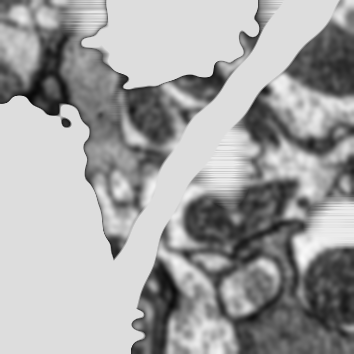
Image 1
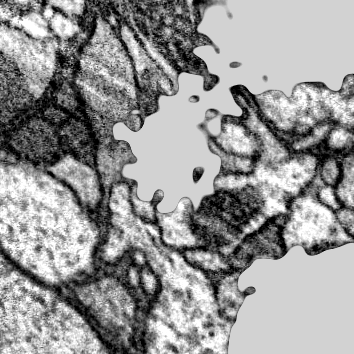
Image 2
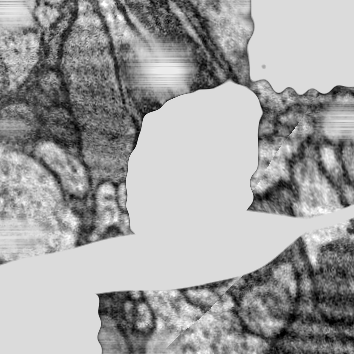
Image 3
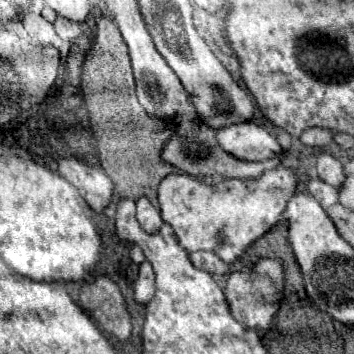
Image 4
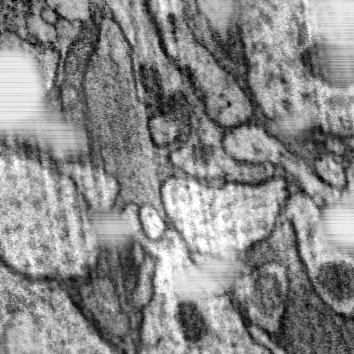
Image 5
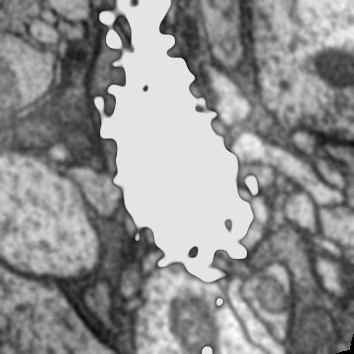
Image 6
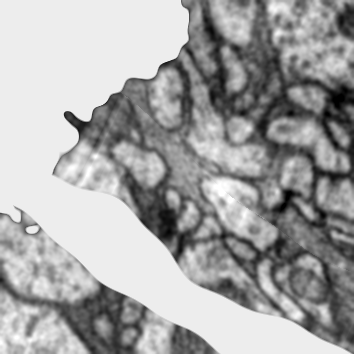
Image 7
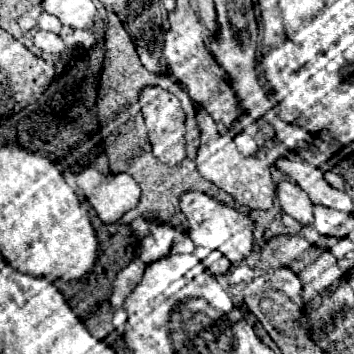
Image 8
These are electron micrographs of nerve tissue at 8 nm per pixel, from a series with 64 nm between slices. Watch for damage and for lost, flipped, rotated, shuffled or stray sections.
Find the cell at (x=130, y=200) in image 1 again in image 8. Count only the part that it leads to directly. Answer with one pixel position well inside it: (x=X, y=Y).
(x=157, y=245)

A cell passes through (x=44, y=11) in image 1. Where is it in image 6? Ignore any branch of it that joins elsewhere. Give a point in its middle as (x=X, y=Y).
(x=73, y=32)

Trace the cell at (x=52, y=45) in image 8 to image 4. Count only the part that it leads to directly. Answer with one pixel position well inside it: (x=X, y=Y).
(x=39, y=29)

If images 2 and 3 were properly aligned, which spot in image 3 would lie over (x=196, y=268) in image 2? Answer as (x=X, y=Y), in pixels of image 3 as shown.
(x=193, y=304)

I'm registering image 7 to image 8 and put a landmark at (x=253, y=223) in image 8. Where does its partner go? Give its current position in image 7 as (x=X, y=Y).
(x=248, y=199)

